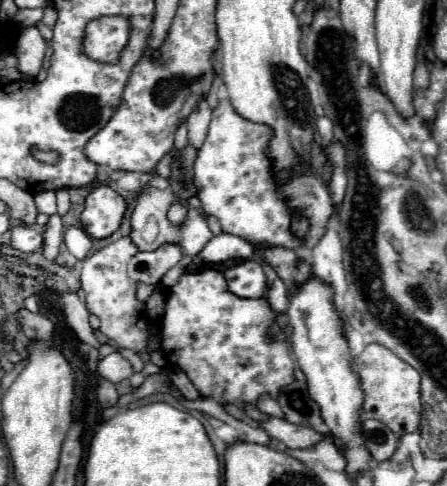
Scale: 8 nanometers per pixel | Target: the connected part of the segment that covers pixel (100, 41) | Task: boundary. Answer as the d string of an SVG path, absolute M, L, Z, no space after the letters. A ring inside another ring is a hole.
M102 16L92 20L86 26L86 36L84 36L84 52L98 62L116 62L120 56L120 50L126 46L130 34L130 24L124 16Z

